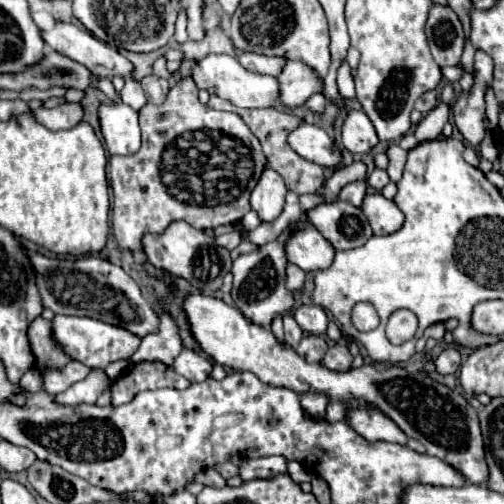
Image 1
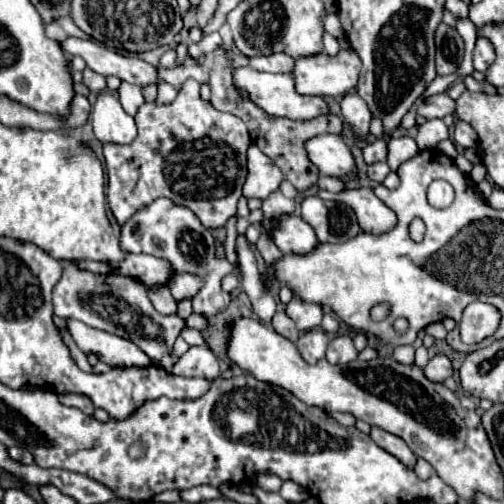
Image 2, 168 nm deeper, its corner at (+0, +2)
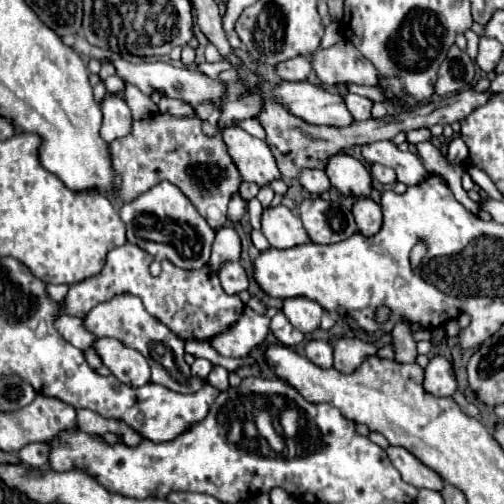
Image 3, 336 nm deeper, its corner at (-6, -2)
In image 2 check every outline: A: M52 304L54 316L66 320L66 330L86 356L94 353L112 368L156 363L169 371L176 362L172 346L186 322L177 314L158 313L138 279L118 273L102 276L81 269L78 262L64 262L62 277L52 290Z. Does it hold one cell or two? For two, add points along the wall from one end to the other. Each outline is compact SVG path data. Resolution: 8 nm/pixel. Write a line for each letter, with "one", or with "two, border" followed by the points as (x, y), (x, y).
A: two, border (66, 320), (76, 318), (90, 326), (128, 338), (153, 362)

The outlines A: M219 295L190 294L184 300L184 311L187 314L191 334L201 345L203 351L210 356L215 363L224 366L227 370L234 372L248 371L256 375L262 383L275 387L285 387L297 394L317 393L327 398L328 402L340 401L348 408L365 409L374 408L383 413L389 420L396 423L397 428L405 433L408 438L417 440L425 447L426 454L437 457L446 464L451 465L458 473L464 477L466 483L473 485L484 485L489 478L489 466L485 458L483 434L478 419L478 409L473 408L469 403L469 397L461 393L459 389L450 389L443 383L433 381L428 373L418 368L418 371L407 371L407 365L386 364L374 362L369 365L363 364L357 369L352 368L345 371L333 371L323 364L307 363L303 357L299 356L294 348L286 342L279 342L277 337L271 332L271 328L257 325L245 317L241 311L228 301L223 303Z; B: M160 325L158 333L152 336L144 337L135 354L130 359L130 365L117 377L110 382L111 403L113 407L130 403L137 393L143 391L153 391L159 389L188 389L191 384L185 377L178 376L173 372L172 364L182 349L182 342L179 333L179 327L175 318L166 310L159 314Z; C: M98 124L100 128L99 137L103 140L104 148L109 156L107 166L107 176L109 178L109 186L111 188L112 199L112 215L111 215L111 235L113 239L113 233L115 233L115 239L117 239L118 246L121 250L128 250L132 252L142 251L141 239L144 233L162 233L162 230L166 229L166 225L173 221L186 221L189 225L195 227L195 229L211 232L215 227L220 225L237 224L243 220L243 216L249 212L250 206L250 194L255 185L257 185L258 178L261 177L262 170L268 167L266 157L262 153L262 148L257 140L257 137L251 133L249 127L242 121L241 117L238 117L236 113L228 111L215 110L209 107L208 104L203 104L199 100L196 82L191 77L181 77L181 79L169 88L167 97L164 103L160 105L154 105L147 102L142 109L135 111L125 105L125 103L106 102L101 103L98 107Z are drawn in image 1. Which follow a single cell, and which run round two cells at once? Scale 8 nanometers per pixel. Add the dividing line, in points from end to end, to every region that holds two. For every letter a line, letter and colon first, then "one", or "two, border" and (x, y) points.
A: one
B: two, border (130, 364), (142, 361), (160, 361), (171, 366)
C: two, border (138, 112), (137, 122), (141, 133), (140, 147), (129, 154), (112, 154), (109, 157)

